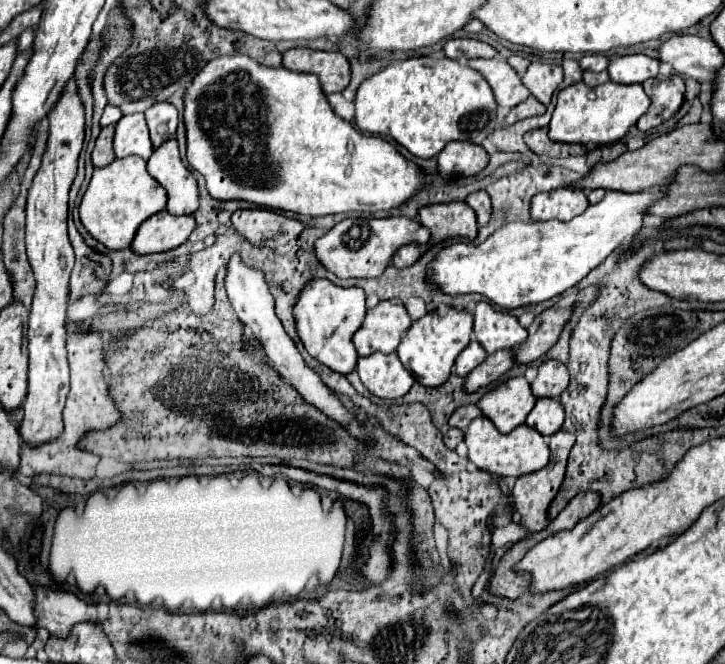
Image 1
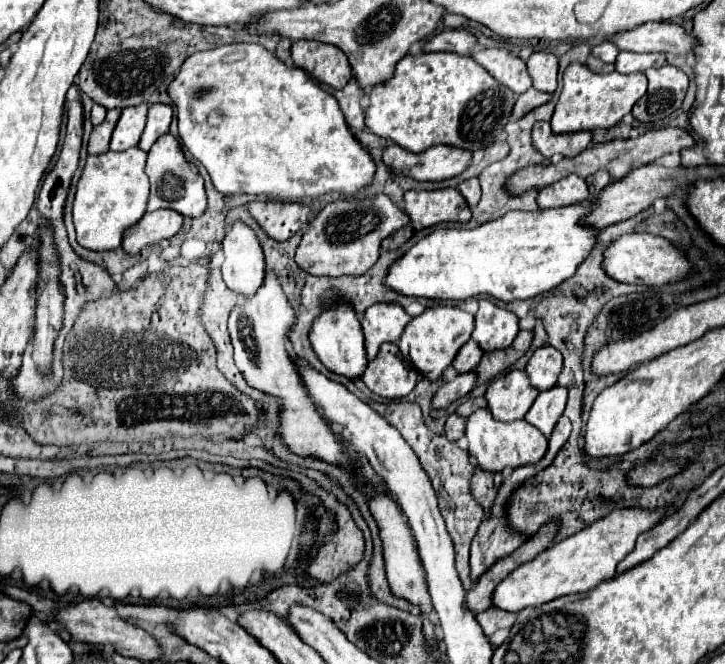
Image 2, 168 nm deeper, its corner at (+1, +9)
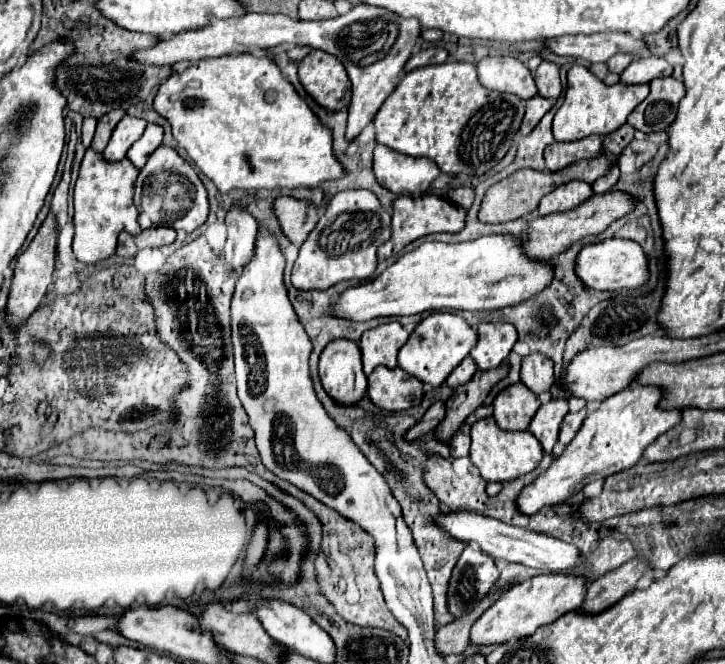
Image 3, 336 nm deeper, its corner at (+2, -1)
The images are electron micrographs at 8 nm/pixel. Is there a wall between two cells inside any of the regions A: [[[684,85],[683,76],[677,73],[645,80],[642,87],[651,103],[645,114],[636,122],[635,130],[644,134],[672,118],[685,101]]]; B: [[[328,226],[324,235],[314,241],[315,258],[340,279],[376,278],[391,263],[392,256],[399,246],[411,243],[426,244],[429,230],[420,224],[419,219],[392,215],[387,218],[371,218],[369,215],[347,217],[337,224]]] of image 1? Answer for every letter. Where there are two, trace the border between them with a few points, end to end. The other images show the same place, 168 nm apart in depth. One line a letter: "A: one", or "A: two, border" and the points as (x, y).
A: one
B: one

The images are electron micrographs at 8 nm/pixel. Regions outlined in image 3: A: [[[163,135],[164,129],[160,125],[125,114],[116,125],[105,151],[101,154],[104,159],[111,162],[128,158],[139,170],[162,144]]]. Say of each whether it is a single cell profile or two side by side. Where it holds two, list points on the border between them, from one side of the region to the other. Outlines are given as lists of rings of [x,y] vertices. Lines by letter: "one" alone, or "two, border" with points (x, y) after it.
A: two, border (147, 123), (141, 135), (127, 149), (126, 157)

